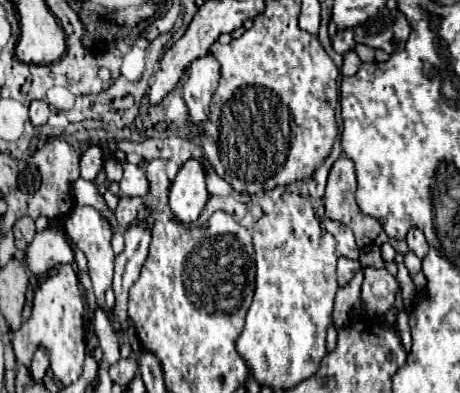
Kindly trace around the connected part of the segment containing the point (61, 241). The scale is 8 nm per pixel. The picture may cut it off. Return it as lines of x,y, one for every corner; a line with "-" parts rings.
47,228
35,234
35,240
27,246
25,260
33,274
43,274
55,264
71,264
75,260
75,252
63,232

